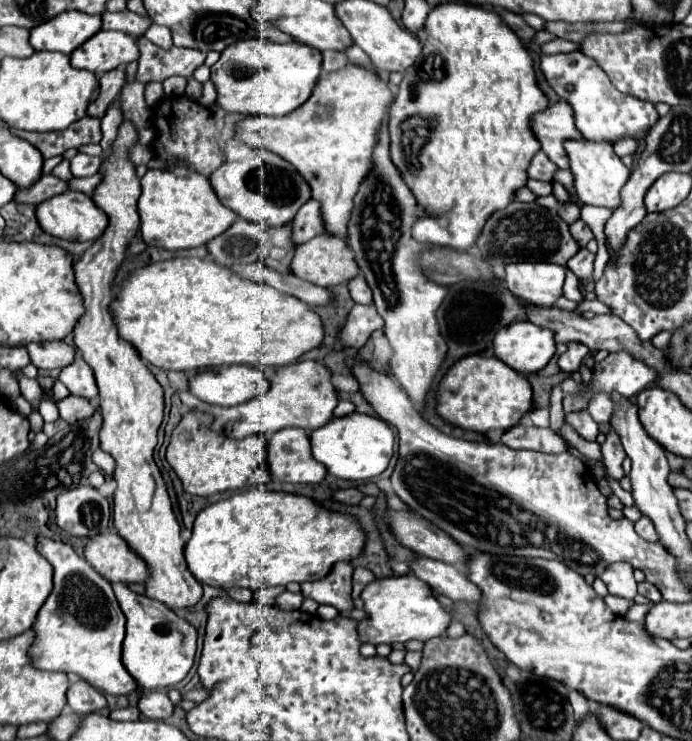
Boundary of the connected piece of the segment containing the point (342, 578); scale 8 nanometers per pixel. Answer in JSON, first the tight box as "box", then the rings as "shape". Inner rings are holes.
{"box":[302,563,352,613],"shape":[[[336,563],[328,577],[312,583],[302,585],[302,595],[314,599],[316,603],[332,605],[340,613],[352,611],[352,565],[350,563]]]}

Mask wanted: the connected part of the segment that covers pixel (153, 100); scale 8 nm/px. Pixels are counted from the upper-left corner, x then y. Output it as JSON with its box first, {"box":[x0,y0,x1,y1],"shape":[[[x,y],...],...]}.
{"box":[146,81,164,107],"shape":[[[154,81],[154,83],[148,83],[146,87],[146,103],[150,107],[156,107],[160,103],[160,99],[164,99],[164,89],[162,89],[162,83]]]}

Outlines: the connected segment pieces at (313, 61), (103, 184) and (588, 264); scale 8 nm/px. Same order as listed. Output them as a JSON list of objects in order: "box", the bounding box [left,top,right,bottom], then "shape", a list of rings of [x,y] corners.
[{"box":[212,39,322,115],"shape":[[[246,39],[226,47],[220,59],[212,65],[212,83],[216,87],[216,105],[220,105],[228,113],[240,115],[288,115],[298,109],[310,95],[320,77],[322,55],[320,51],[300,45],[300,43],[272,43],[268,39]]]},{"box":[74,121,202,609],"shape":[[[122,121],[112,143],[112,153],[104,157],[98,171],[102,181],[94,189],[92,199],[108,215],[108,227],[74,263],[76,285],[80,287],[86,307],[84,317],[74,329],[74,345],[92,367],[100,389],[100,409],[104,417],[100,447],[116,459],[114,479],[118,487],[114,493],[114,525],[128,545],[150,565],[146,595],[166,603],[170,609],[184,609],[200,601],[202,585],[192,579],[192,573],[188,571],[180,525],[174,517],[166,483],[152,459],[156,431],[164,415],[164,389],[144,365],[140,353],[136,353],[136,347],[120,337],[112,315],[112,299],[116,299],[114,279],[126,259],[130,241],[140,229],[140,215],[136,207],[140,197],[140,177],[136,175],[136,165],[130,159],[130,149],[134,145],[138,145],[138,129],[132,121]]]},{"box":[568,249,594,285],"shape":[[[580,249],[570,261],[568,261],[568,269],[574,271],[574,275],[578,277],[580,285],[584,279],[592,277],[594,271],[594,255],[588,249]]]}]

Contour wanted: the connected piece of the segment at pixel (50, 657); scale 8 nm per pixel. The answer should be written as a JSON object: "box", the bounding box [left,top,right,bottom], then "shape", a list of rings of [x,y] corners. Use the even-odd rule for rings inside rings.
{"box":[30,537,140,695],"shape":[[[36,537],[36,551],[54,567],[54,589],[34,623],[36,643],[30,649],[34,665],[46,671],[78,673],[96,689],[110,695],[130,695],[140,689],[122,663],[126,617],[110,583],[72,545],[48,537]]]}

